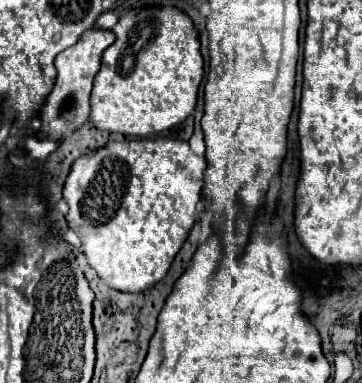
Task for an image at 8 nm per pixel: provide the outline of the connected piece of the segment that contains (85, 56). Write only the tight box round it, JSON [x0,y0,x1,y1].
[37,29,115,141]

